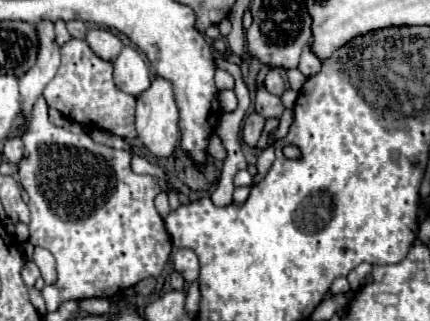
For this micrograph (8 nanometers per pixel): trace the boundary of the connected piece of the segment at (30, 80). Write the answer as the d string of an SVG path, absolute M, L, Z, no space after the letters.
M42 21L36 25L36 33L40 39L40 49L38 49L38 59L36 65L20 79L20 101L22 101L22 111L28 113L42 95L46 83L56 75L60 67L60 47L56 43L54 35L54 23Z

